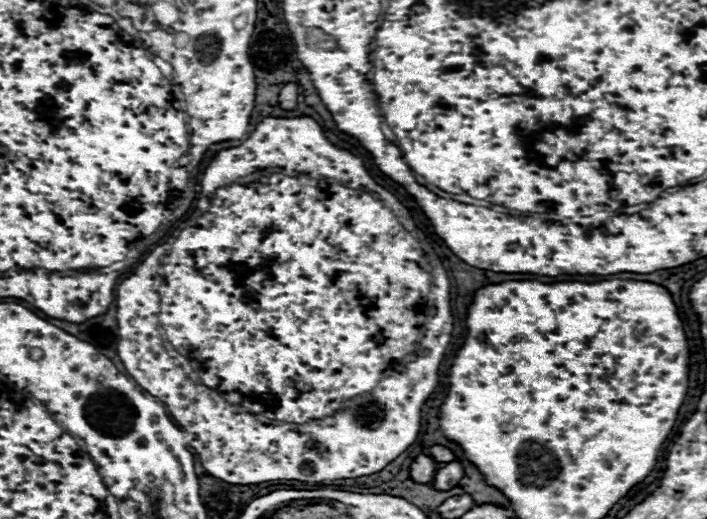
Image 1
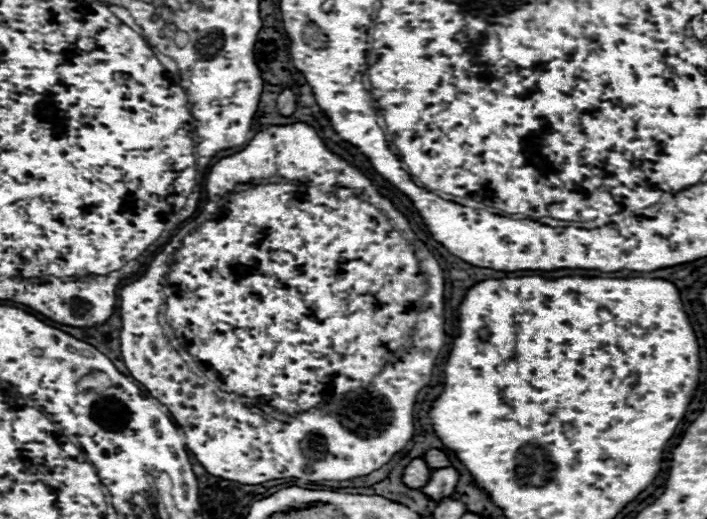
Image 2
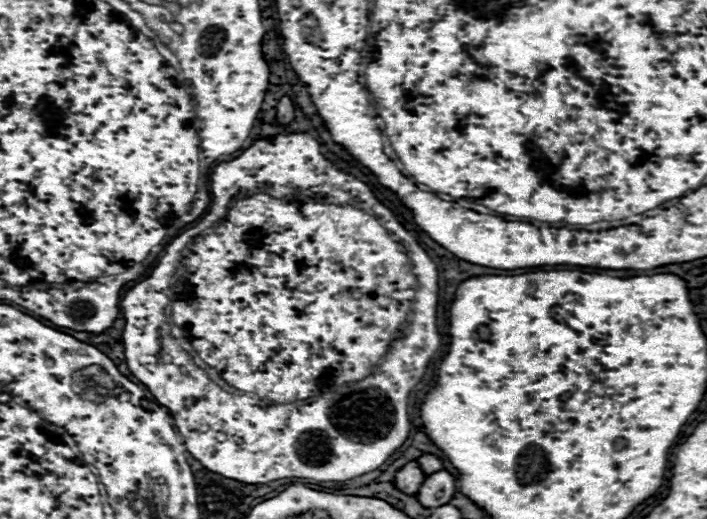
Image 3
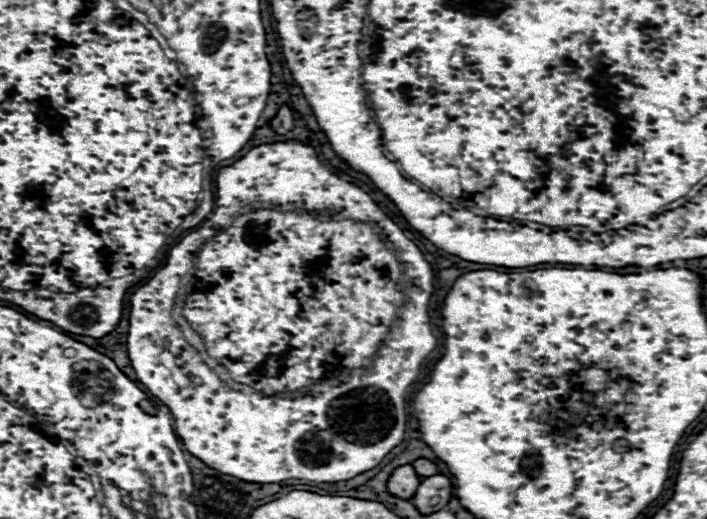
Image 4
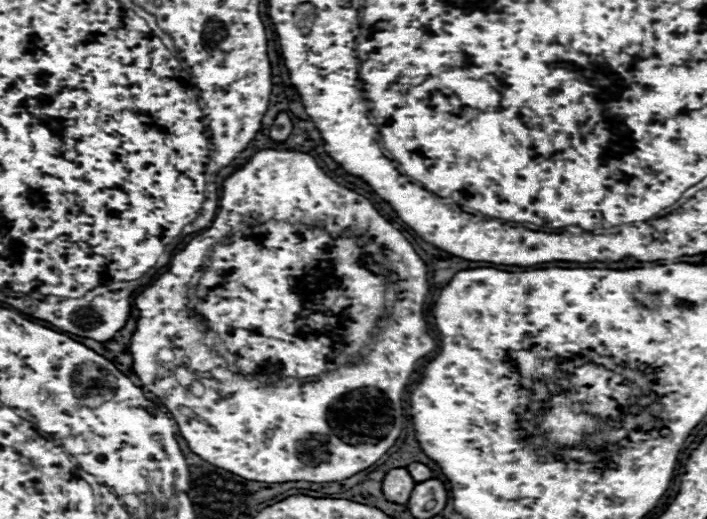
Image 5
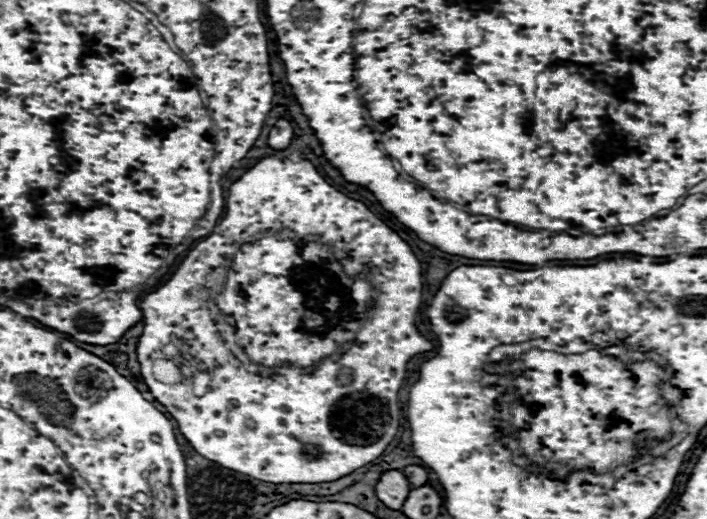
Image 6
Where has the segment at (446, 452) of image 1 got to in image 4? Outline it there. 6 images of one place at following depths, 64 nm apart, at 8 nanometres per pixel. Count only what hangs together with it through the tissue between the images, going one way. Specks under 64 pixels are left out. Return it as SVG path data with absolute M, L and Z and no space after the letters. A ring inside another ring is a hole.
M418 458L418 460L416 460L416 462L412 462L412 464L414 464L414 470L416 470L420 476L424 476L424 478L438 474L438 466L436 466L432 460Z

